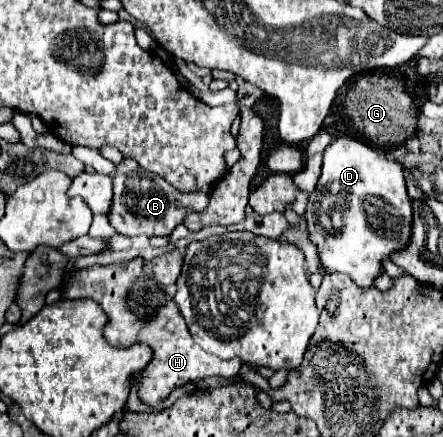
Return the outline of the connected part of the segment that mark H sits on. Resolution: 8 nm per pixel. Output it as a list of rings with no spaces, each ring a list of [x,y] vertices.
[[[132,258],[128,262],[110,264],[110,266],[90,266],[80,270],[70,270],[66,276],[66,282],[62,284],[62,298],[64,300],[94,300],[102,306],[102,310],[108,314],[108,322],[104,326],[104,338],[118,348],[134,346],[134,344],[148,344],[154,352],[148,366],[140,372],[134,372],[130,378],[130,386],[138,390],[138,398],[150,406],[156,408],[164,398],[170,396],[174,388],[180,388],[188,382],[198,382],[202,378],[210,376],[222,376],[222,378],[236,378],[242,366],[240,358],[232,360],[220,360],[196,346],[194,338],[188,332],[188,326],[178,312],[176,302],[170,296],[164,296],[164,304],[158,306],[156,314],[148,316],[146,322],[136,318],[134,312],[128,310],[128,298],[130,298],[130,286],[136,280],[148,278],[146,262],[144,258]]]

